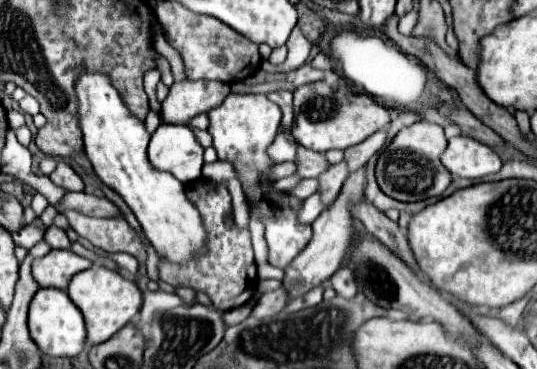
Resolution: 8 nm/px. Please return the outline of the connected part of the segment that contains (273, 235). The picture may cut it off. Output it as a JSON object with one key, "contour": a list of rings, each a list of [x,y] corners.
{"contour":[[[230,94],[220,106],[212,108],[208,116],[208,132],[212,136],[212,146],[218,154],[218,160],[226,160],[234,166],[236,176],[242,182],[244,196],[260,212],[260,222],[264,224],[266,242],[270,246],[268,262],[276,268],[286,268],[310,242],[312,226],[298,222],[298,212],[304,202],[288,192],[278,192],[272,186],[274,180],[270,178],[270,168],[274,162],[266,154],[266,148],[280,130],[280,108],[264,94]]]}

